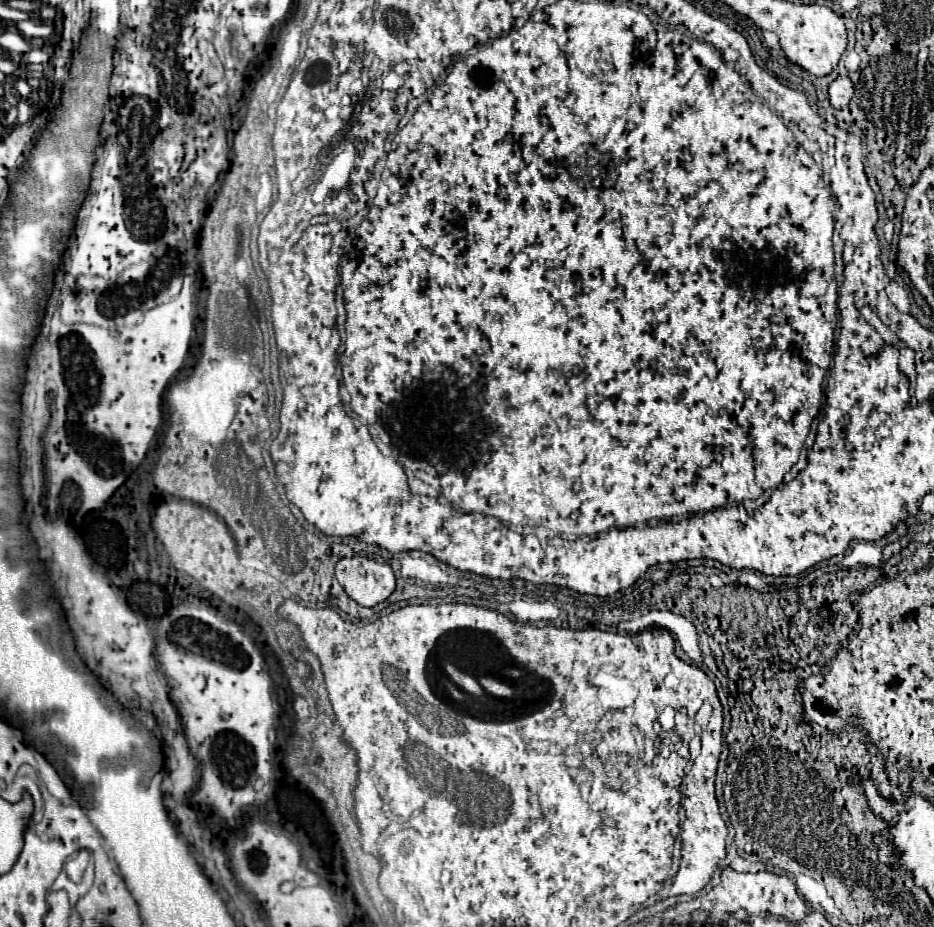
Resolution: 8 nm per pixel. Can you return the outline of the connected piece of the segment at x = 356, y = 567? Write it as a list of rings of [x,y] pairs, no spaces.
[[[344,557],[336,565],[336,579],[358,605],[374,607],[386,601],[396,585],[388,563],[376,563],[368,557]]]

